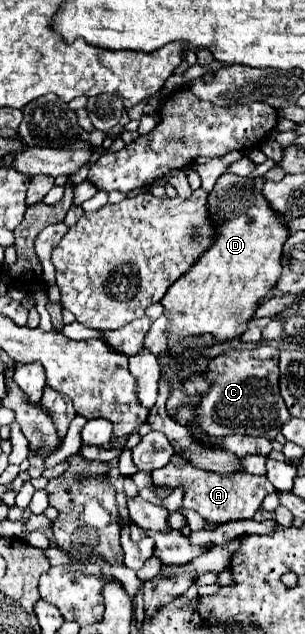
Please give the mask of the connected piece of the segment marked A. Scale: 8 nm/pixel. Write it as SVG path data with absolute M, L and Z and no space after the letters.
M178 453L172 457L172 461L166 467L152 471L152 483L154 487L168 487L168 489L182 487L184 489L182 507L192 509L204 519L216 523L226 523L232 519L252 519L254 513L260 509L262 499L276 491L274 485L266 479L266 475L252 475L246 471L220 475L214 471L194 467L186 457Z

